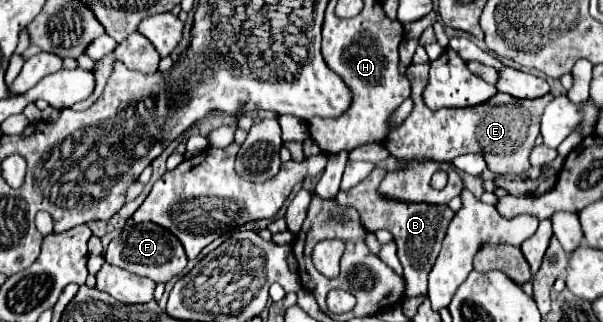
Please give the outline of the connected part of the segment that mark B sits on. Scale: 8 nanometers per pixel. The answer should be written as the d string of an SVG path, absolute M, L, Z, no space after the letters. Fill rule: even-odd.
M376 167L362 183L358 183L356 187L348 191L340 191L336 195L336 201L340 205L356 207L368 231L386 229L394 235L394 241L398 245L398 259L404 267L404 281L406 281L402 299L406 301L412 297L422 297L426 295L426 289L428 289L428 269L432 269L432 261L436 261L436 253L440 251L444 233L454 217L454 211L448 205L428 205L428 203L408 205L400 201L388 201L378 195L378 185L382 177L384 177L384 169Z

